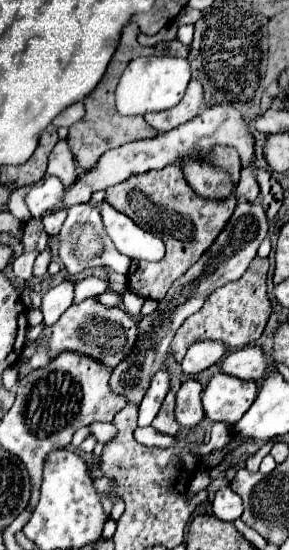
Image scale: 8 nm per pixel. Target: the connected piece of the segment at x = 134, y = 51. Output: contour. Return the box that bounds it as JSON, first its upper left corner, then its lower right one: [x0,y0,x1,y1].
[67,22,189,168]

